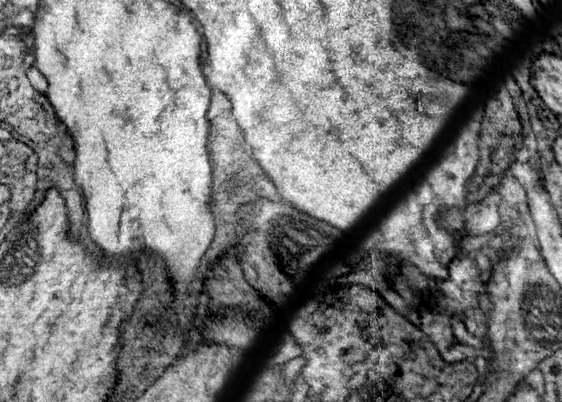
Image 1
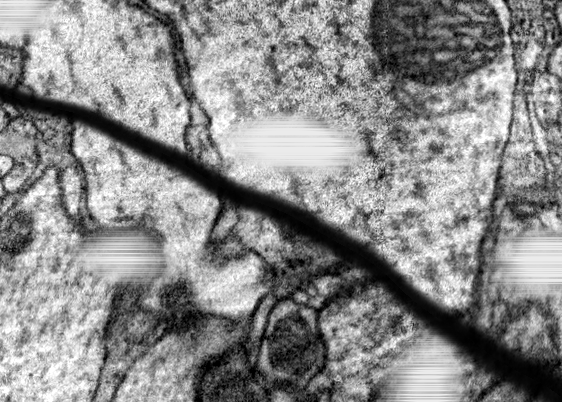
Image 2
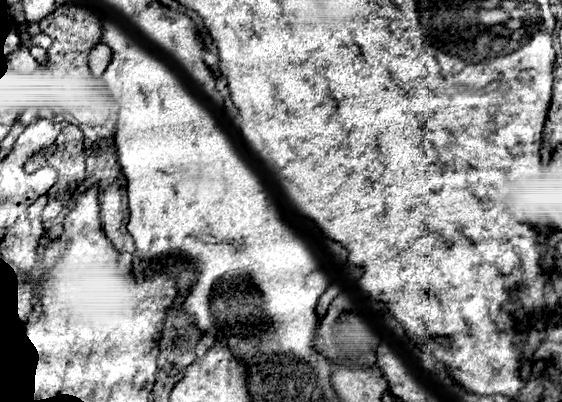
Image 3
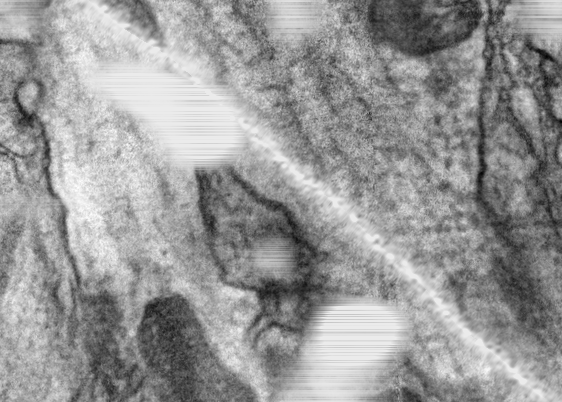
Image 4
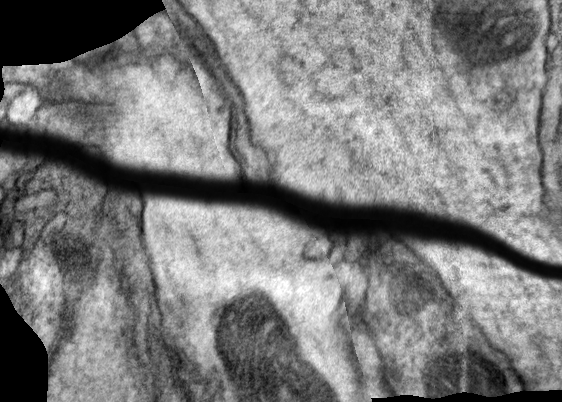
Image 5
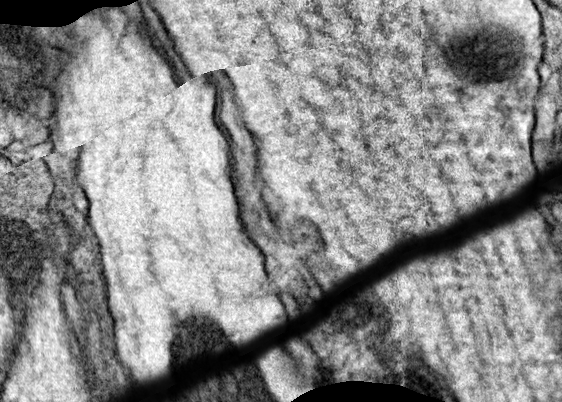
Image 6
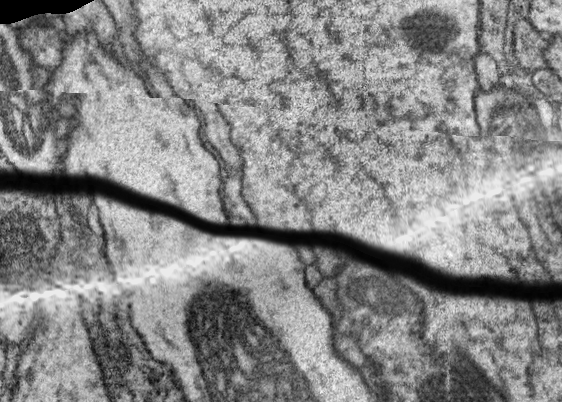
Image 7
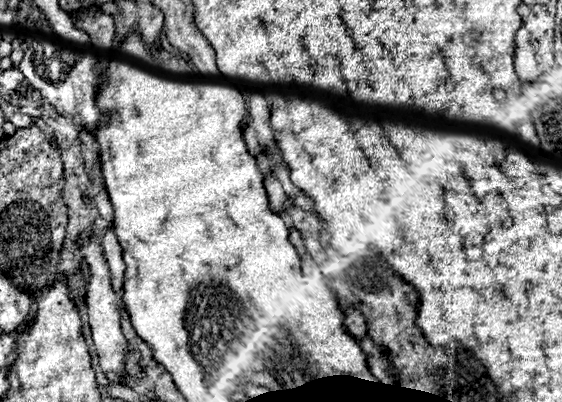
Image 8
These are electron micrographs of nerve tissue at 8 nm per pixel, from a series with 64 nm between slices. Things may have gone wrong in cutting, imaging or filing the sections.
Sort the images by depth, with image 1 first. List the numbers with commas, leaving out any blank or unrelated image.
1, 2, 3, 4, 5, 6, 7, 8

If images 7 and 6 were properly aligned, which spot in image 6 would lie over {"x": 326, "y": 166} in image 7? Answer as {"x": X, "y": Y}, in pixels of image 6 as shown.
{"x": 344, "y": 170}

